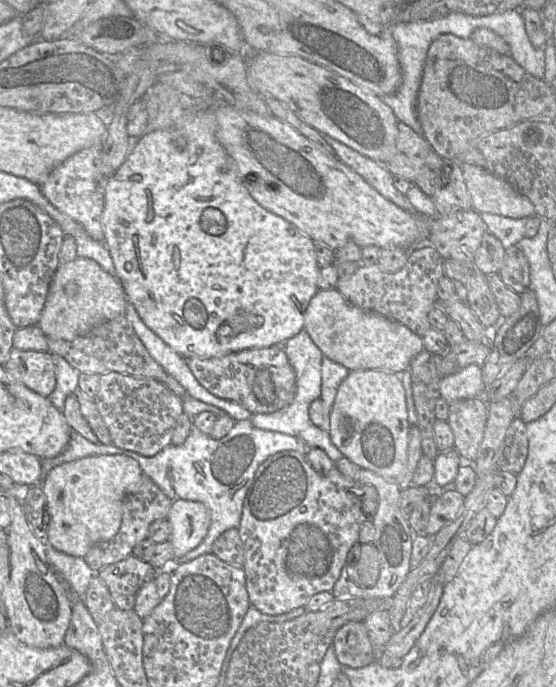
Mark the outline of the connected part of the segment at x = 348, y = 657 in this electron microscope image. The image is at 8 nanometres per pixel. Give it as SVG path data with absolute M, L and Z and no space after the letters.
M362 621L349 622L340 627L332 645L342 667L361 668L375 661L373 645Z

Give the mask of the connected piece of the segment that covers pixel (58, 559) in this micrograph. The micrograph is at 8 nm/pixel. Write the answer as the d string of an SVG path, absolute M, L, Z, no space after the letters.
M47 546L47 559L60 580L79 598L83 598L90 580L96 574L83 557L68 555Z

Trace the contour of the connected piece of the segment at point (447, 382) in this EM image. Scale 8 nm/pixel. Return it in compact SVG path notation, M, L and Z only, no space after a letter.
M468 365L461 371L441 378L439 390L448 404L458 400L483 396L487 386L482 377L482 366Z

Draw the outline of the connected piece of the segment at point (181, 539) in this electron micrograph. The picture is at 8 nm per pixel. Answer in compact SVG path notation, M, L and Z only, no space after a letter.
M181 498L172 501L167 519L172 526L172 532L168 540L173 546L174 560L176 561L203 541L211 524L210 510L204 503Z

